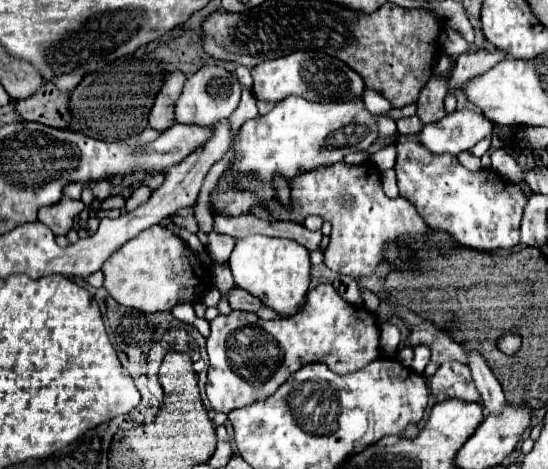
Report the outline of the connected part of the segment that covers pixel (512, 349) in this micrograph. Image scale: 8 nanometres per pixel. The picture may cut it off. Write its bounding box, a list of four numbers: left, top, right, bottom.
[498,333,520,355]

